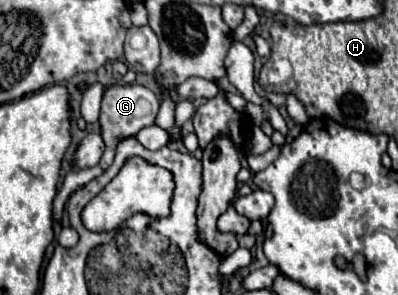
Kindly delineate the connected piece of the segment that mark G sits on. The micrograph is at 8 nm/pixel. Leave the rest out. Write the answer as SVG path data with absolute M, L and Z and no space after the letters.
M133 84L133 86L109 86L103 94L103 104L101 104L101 116L99 116L99 122L101 122L101 134L103 134L103 140L105 140L105 154L101 158L101 164L97 164L95 168L89 168L87 172L87 178L95 178L99 176L103 170L107 170L113 162L113 156L115 156L115 146L119 144L119 140L123 138L129 138L129 136L135 136L141 128L145 126L151 126L153 124L153 118L157 116L157 110L159 110L159 100L157 96L141 86L141 84Z

